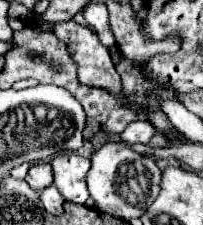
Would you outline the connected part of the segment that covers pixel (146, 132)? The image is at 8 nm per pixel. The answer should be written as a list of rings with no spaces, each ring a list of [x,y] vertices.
[[[131,122],[125,132],[121,134],[121,142],[127,144],[127,146],[133,146],[133,144],[149,144],[151,136],[155,134],[155,128],[151,126],[151,122]]]

